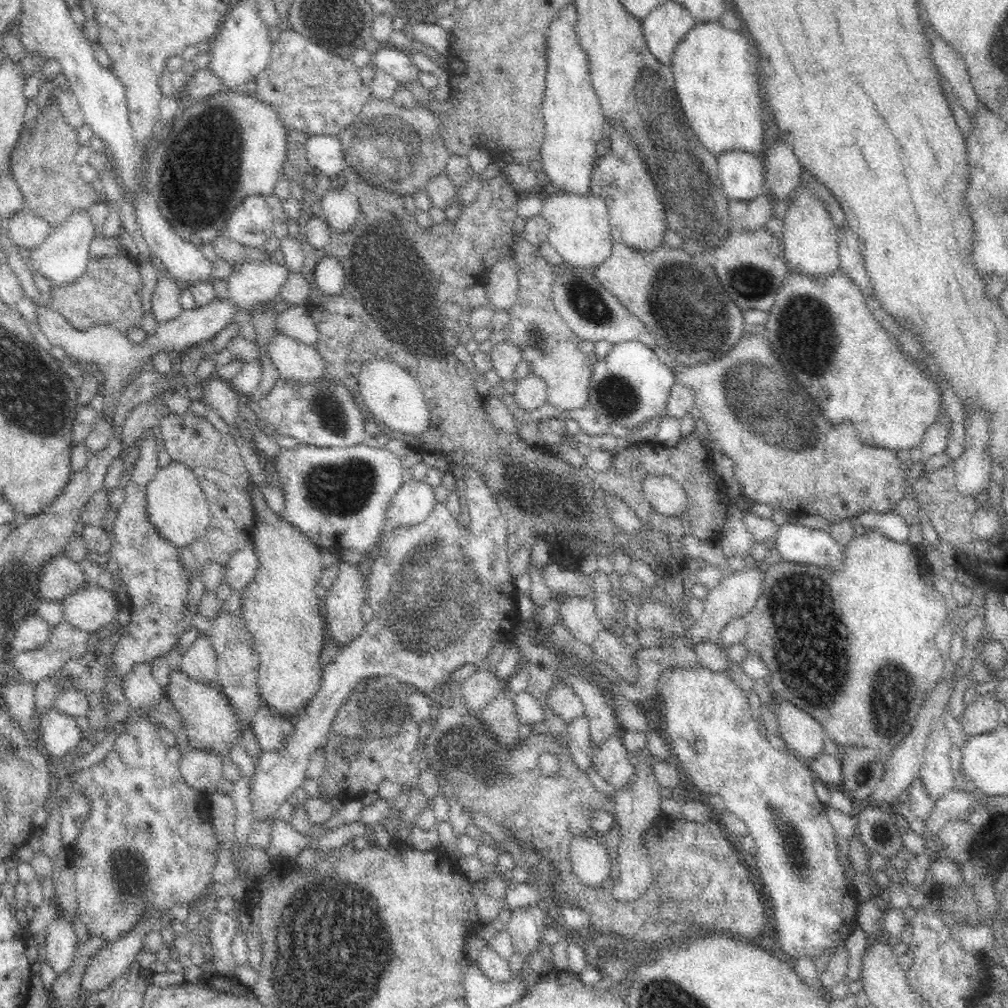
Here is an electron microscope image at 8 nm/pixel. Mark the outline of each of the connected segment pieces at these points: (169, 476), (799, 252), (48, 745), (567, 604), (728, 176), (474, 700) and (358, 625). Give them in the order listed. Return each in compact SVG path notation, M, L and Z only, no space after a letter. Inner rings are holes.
M178 461L161 463L146 494L146 509L150 523L158 529L158 533L179 549L204 538L210 524L210 503L198 476L192 467Z
M801 182L796 186L789 197L790 204L784 216L784 230L782 242L784 245L784 258L794 274L806 274L814 280L820 280L841 272L839 253L840 232L836 224L826 212L825 206L809 193Z
M58 707L49 708L38 715L37 726L41 750L52 761L66 756L86 736L76 723L76 718L58 710Z
M565 596L561 602L559 620L572 637L590 646L604 629L588 596Z
M731 151L718 156L718 174L732 202L750 202L765 192L762 156Z
M478 667L473 676L462 682L468 709L474 713L480 712L505 689L506 682L495 670Z
M343 561L338 564L338 580L327 590L326 608L327 638L346 644L353 636L362 632L362 606L366 603L365 576L358 566L352 567Z

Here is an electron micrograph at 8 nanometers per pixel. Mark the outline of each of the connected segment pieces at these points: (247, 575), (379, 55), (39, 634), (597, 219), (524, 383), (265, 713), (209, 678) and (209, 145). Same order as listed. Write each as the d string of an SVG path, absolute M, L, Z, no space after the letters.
M252 540L230 558L229 562L223 566L223 570L224 579L229 582L232 592L240 592L250 586L250 582L256 578L260 570L260 557L256 553Z
M382 45L375 55L371 55L371 62L379 70L390 74L392 78L400 85L417 84L420 78L420 68L412 62L410 54L402 51L400 48L393 48L392 45Z
M32 613L13 629L8 648L12 654L36 650L49 639L51 630L46 620Z
M592 193L588 195L552 194L543 200L541 215L548 225L547 241L558 253L561 262L572 268L594 271L612 254L612 233L605 202Z
M530 372L515 383L517 387L512 400L519 412L534 411L547 403L548 384L542 378Z
M262 705L252 722L253 734L263 752L274 752L284 745L281 718L269 707Z
M198 635L192 647L183 656L179 666L186 675L215 685L217 680L217 666L215 654L208 638Z
M228 89L199 101L186 102L173 120L171 131L161 144L152 147L154 158L148 170L144 166L144 185L154 197L163 217L180 237L199 247L212 243L223 234L228 216L244 198L274 195L289 162L289 131L282 123L280 111L274 105L258 99L252 92Z

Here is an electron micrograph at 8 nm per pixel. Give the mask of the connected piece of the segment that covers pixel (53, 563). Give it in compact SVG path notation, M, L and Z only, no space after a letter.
M58 554L48 557L37 570L36 590L33 595L37 602L56 602L86 583L88 582L85 582L78 563Z

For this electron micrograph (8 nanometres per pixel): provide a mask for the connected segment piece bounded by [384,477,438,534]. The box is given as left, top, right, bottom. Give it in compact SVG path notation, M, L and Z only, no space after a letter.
M408 477L405 486L394 496L384 534L398 525L422 524L438 504L436 492L428 482L414 481Z

